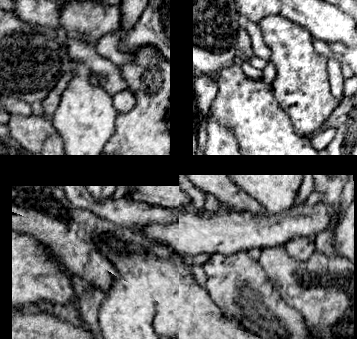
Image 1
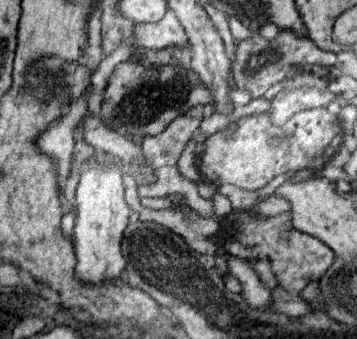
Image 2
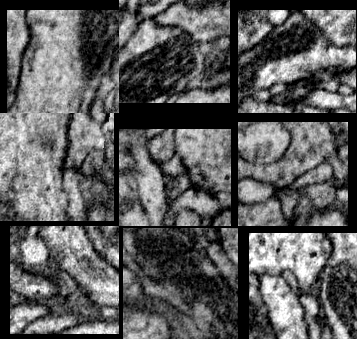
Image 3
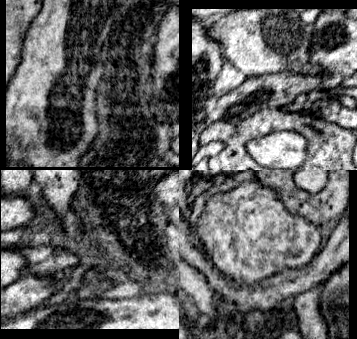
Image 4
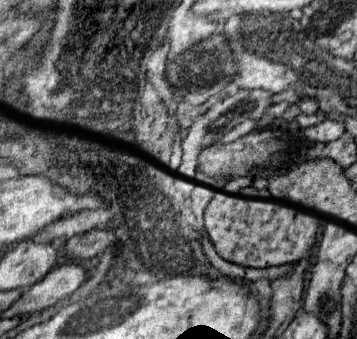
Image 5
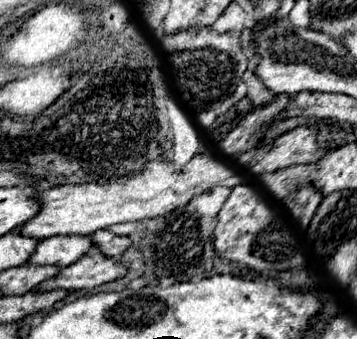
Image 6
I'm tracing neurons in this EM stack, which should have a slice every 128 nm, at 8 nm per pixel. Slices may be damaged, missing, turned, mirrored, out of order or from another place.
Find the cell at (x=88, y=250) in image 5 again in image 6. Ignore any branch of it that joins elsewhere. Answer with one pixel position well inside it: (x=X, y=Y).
(x=107, y=244)

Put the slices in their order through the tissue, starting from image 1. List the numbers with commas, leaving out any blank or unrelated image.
1, 2, 3, 4, 5, 6

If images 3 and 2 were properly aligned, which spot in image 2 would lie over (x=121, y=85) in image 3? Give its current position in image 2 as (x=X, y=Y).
(x=128, y=108)

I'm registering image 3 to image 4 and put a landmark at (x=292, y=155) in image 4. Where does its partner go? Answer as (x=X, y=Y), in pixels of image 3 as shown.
(x=273, y=148)

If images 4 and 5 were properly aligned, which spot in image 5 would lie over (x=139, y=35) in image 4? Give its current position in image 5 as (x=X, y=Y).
(x=136, y=52)

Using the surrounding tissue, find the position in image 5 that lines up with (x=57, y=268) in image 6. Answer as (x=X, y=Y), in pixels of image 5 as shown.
(x=47, y=276)

